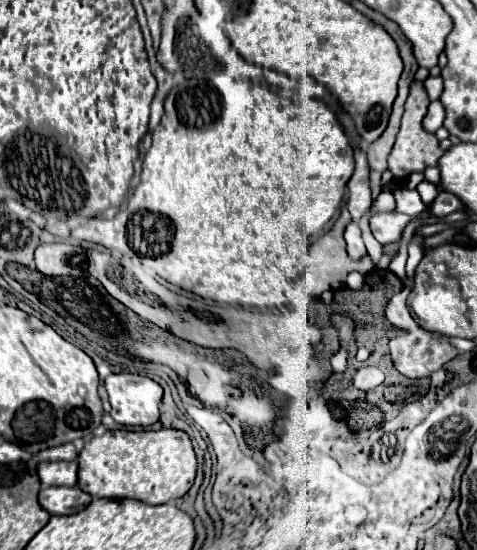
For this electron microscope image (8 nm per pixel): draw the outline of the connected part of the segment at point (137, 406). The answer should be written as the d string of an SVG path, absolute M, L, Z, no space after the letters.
M118 373L118 375L108 375L104 379L104 387L110 397L112 411L110 415L114 417L116 423L120 425L130 425L130 427L150 427L160 419L160 401L162 401L162 387L152 381L150 377L136 375L136 373Z

